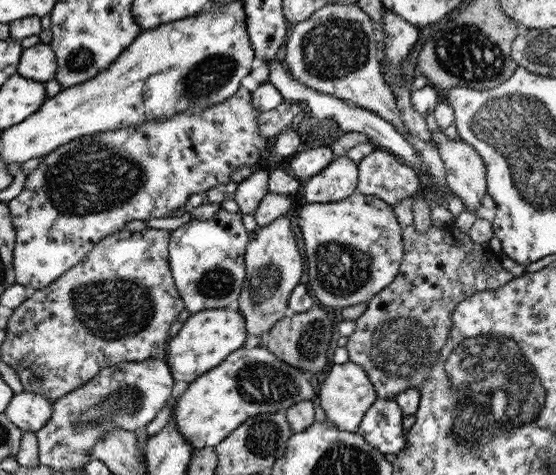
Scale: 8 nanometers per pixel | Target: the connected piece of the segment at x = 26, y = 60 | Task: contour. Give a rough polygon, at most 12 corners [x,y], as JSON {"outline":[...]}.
{"outline":[[38,43],[22,52],[18,73],[46,83],[56,77],[53,49]]}

